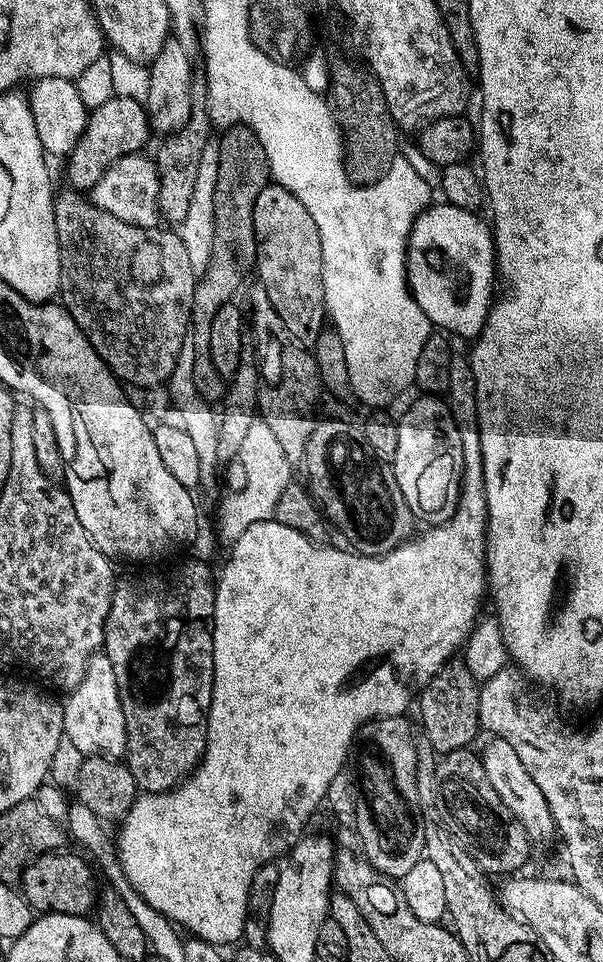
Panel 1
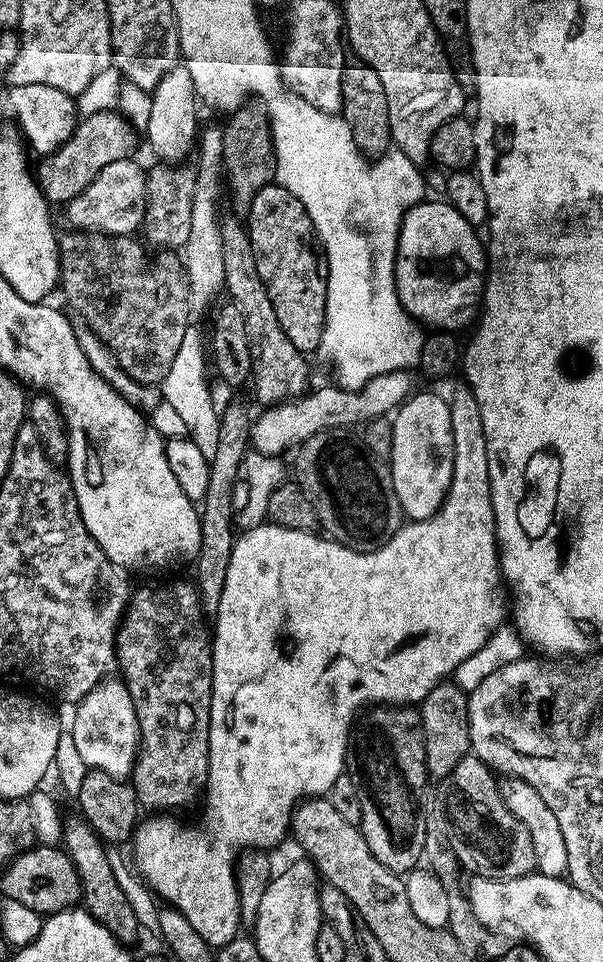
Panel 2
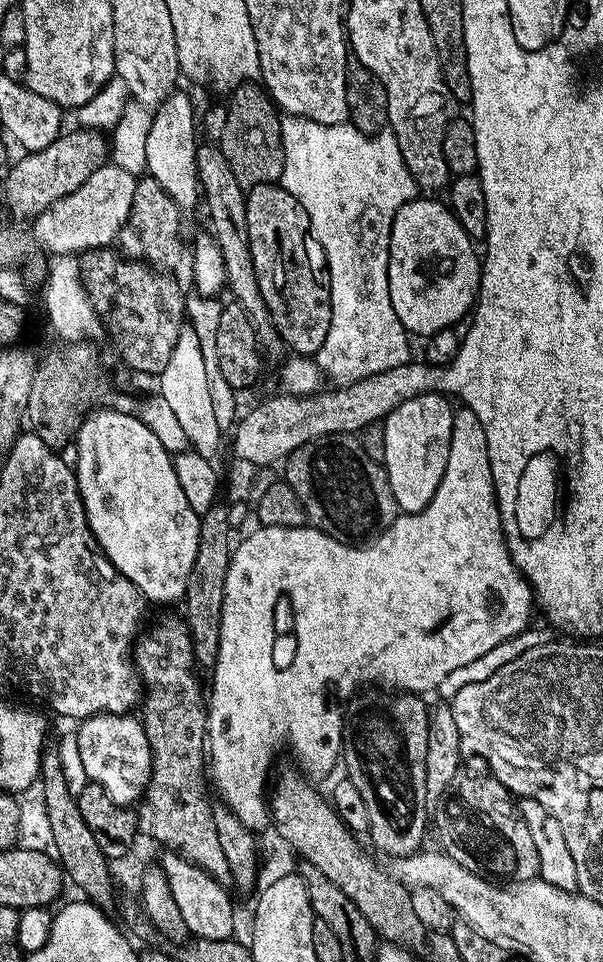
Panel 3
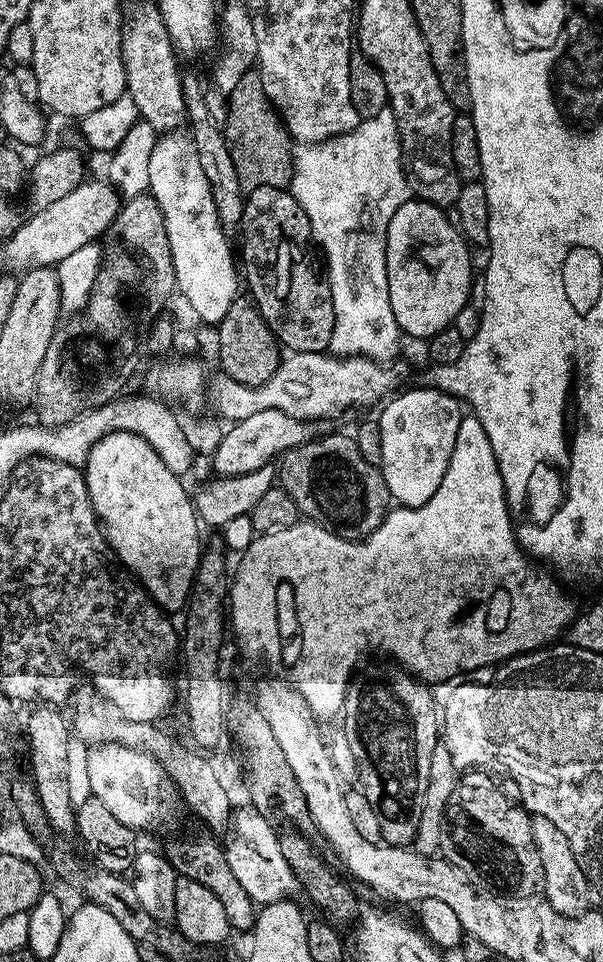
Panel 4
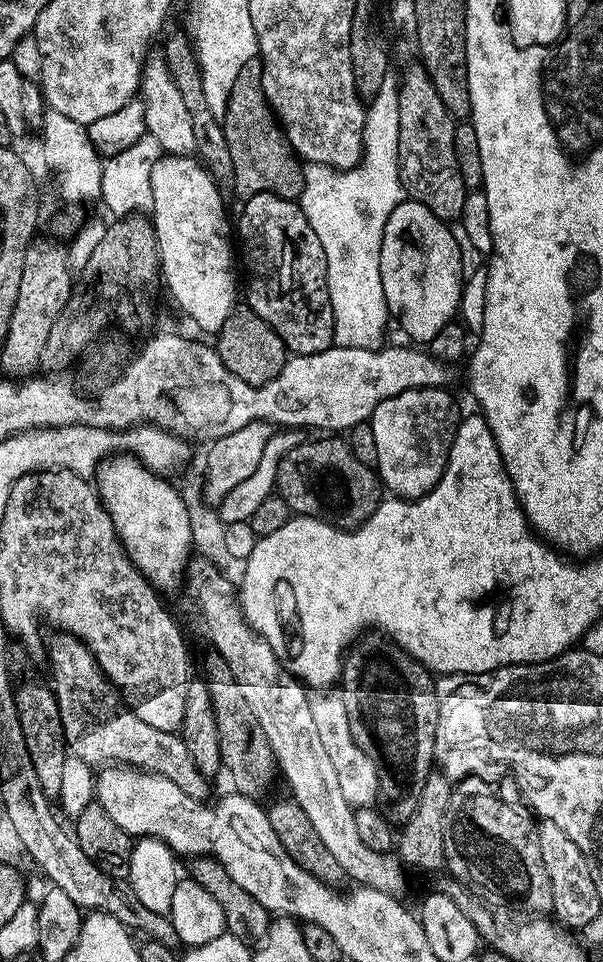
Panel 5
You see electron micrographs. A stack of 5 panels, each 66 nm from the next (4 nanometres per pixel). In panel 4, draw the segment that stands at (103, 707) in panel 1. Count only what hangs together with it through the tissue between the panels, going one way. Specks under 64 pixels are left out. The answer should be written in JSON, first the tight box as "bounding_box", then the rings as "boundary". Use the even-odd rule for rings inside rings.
{"bounding_box":[86,742,182,830],"boundary":[[[111,742],[89,747],[86,774],[90,778],[92,794],[98,798],[98,802],[102,802],[112,811],[114,818],[118,818],[118,822],[122,822],[122,826],[130,826],[133,830],[164,828],[167,824],[174,823],[180,808],[182,810],[180,794],[172,783],[166,782],[162,766],[158,766],[158,762],[150,754],[137,748],[128,748],[124,744]]]}

